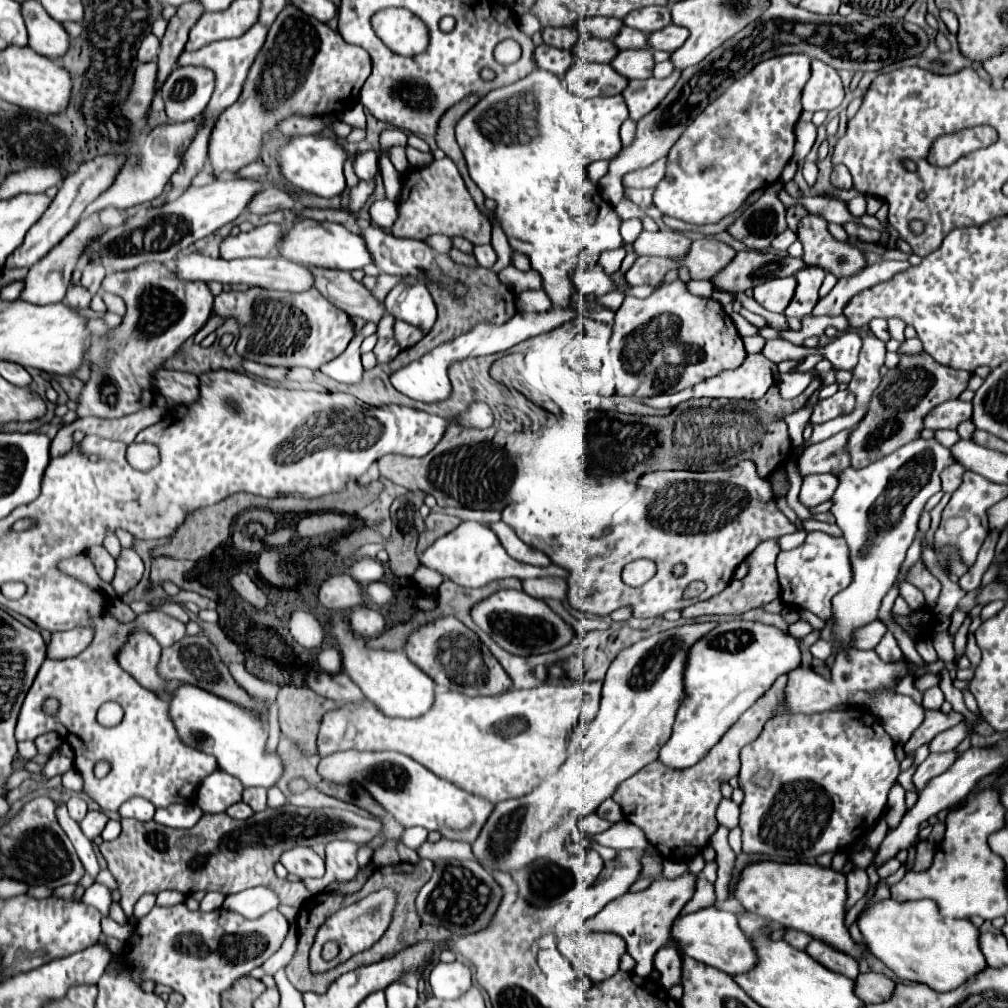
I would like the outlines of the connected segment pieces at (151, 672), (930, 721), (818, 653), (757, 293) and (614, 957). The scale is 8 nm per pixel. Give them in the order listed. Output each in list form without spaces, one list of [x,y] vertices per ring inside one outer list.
[[[134,630],[126,644],[118,650],[118,664],[130,676],[134,676],[144,688],[162,694],[164,680],[156,672],[156,664],[160,658],[160,646],[154,636],[144,630]]]
[[[926,710],[926,718],[924,718],[922,726],[912,734],[912,738],[906,742],[904,750],[906,752],[918,750],[922,744],[930,742],[936,734],[940,734],[940,732],[956,726],[958,722],[962,722],[962,718],[964,716],[958,714],[958,712],[954,712],[954,710],[950,714],[942,714],[940,710]]]
[[[818,640],[818,642],[814,642],[812,644],[812,656],[814,658],[820,658],[820,660],[826,660],[828,656],[832,656],[832,646],[830,646],[830,642],[826,642],[826,640]]]
[[[774,278],[754,288],[754,300],[770,312],[784,312],[796,290],[796,278]]]
[[[574,932],[558,938],[558,950],[572,966],[590,976],[592,982],[602,982],[618,972],[620,956],[626,952],[626,942],[610,932]]]

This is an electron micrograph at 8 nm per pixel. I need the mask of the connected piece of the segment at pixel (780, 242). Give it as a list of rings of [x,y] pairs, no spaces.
[[[788,228],[784,234],[780,234],[778,238],[774,238],[774,244],[770,244],[774,250],[778,250],[778,252],[784,252],[792,242],[796,240],[796,234]]]

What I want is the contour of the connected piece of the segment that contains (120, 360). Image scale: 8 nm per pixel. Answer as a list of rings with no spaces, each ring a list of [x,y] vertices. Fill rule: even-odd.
[[[144,262],[134,270],[120,270],[108,274],[102,282],[102,290],[122,296],[126,302],[126,314],[116,328],[110,328],[106,336],[94,336],[90,340],[90,358],[86,364],[90,366],[90,378],[82,390],[80,404],[76,414],[96,416],[96,418],[122,418],[134,414],[146,406],[154,404],[156,390],[152,386],[152,372],[160,368],[160,364],[170,358],[186,338],[194,336],[210,318],[212,312],[212,294],[208,294],[208,286],[204,282],[186,282],[170,274],[168,268],[158,268],[158,262]]]

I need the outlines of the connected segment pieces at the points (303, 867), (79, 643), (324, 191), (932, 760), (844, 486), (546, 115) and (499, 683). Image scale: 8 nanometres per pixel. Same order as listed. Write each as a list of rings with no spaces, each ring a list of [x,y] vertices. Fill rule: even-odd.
[[[312,848],[286,850],[280,862],[286,866],[290,874],[296,874],[300,880],[324,876],[324,860]]]
[[[74,628],[68,632],[52,634],[52,642],[48,644],[48,658],[72,658],[86,650],[94,638],[94,628]]]
[[[320,134],[294,136],[280,148],[278,156],[280,156],[282,174],[294,186],[298,186],[310,194],[322,196],[322,198],[340,196],[344,192],[344,188],[346,188],[346,178],[344,178],[346,150],[334,138],[320,136]]]
[[[952,750],[950,754],[930,754],[916,770],[914,774],[914,784],[918,788],[918,792],[936,776],[940,776],[942,772],[946,772],[946,768],[958,758],[958,752]]]
[[[918,438],[866,468],[846,468],[842,472],[838,492],[830,498],[830,512],[836,516],[836,524],[842,528],[850,548],[854,580],[834,596],[834,632],[838,642],[848,642],[856,628],[878,616],[880,602],[896,582],[906,550],[918,532],[924,504],[940,492],[940,472],[950,464],[954,464],[954,456],[936,438]]]
[[[534,70],[530,72],[526,78],[510,84],[510,86],[502,86],[498,90],[492,90],[490,94],[482,96],[480,102],[476,106],[472,106],[462,118],[460,122],[456,124],[456,140],[458,140],[458,146],[466,158],[466,166],[468,166],[468,172],[470,172],[470,178],[476,182],[476,186],[482,190],[482,194],[486,198],[492,198],[496,202],[496,218],[504,230],[504,234],[508,236],[508,242],[514,250],[526,254],[532,262],[532,268],[542,276],[542,290],[548,294],[548,298],[552,300],[554,306],[560,306],[560,308],[574,308],[572,304],[572,296],[576,294],[576,288],[574,284],[570,282],[570,272],[574,268],[588,268],[588,264],[584,264],[582,256],[584,254],[600,254],[604,250],[610,250],[610,248],[620,248],[624,246],[622,242],[622,236],[620,236],[620,216],[616,214],[614,206],[610,206],[610,202],[606,202],[600,192],[598,192],[598,186],[590,182],[588,178],[588,166],[596,160],[610,160],[614,158],[614,154],[618,154],[620,150],[620,126],[622,122],[628,118],[628,108],[626,108],[626,102],[620,94],[616,96],[598,96],[598,98],[580,98],[580,96],[574,96],[572,92],[568,92],[564,86],[562,86],[562,80],[556,76],[556,74],[550,74],[546,70]]]
[[[454,616],[436,618],[434,622],[414,630],[414,634],[410,634],[406,640],[404,650],[410,662],[414,662],[436,684],[448,690],[456,690],[468,696],[494,696],[506,692],[512,686],[512,680],[508,674],[504,674],[504,668],[496,662],[492,652],[482,646],[480,638]]]

